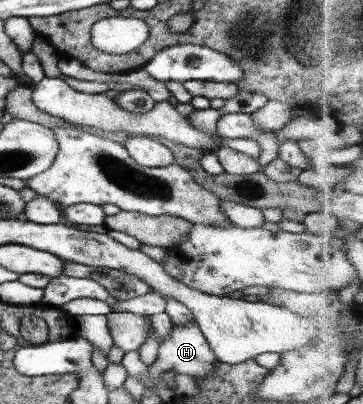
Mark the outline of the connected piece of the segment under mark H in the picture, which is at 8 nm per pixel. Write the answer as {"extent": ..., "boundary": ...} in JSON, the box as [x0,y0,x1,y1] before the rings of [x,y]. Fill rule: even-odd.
{"extent":[148,322,214,380],"boundary":[[[196,322],[176,324],[172,332],[159,341],[157,359],[149,366],[148,376],[158,380],[171,372],[207,377],[213,375],[214,361],[214,353]]]}

